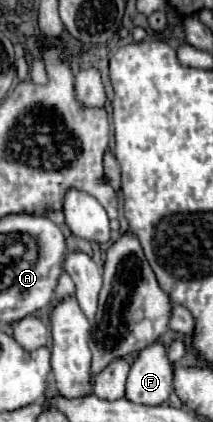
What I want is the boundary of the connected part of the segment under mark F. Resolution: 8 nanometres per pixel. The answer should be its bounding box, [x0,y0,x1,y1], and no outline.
[125,342,173,406]

